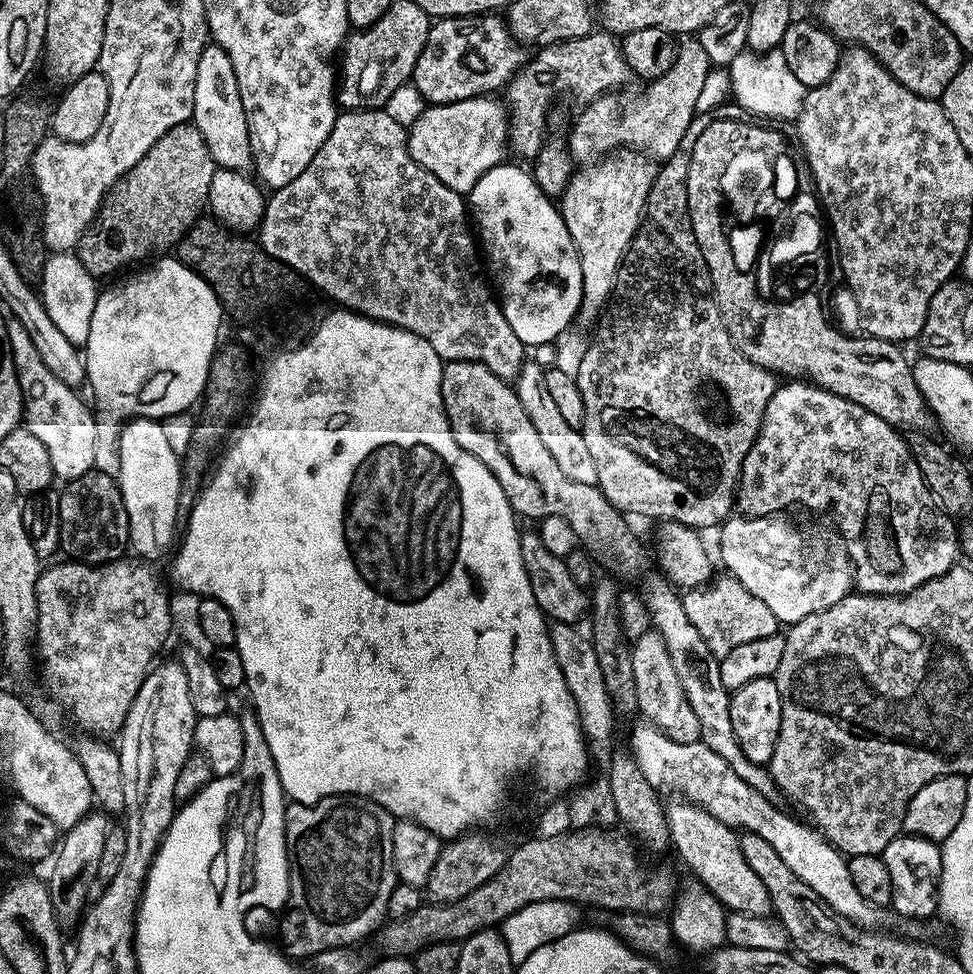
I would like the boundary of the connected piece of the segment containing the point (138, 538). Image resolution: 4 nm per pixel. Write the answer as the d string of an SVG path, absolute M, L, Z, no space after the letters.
M137 418L121 427L118 483L128 515L131 551L136 551L140 558L162 555L171 546L172 539L174 544L178 536L176 519L182 516L182 460L174 454L174 450L170 450L159 419Z

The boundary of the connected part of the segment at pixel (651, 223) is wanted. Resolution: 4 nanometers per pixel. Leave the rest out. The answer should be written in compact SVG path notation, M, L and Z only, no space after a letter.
M707 115L695 116L690 126L686 126L686 134L682 134L682 142L678 142L678 150L674 150L674 154L670 154L670 158L657 167L656 177L650 186L650 194L644 203L644 214L640 218L636 237L628 248L628 255L624 257L619 272L616 273L614 299L607 305L606 315L595 329L597 332L592 345L585 350L580 365L574 368L578 390L582 390L582 406L586 406L586 418L582 431L586 438L586 447L590 450L590 458L594 458L594 466L598 466L596 487L602 490L602 494L606 494L606 498L620 512L625 514L633 512L636 516L657 516L657 521L685 524L687 528L697 530L712 527L715 529L733 515L742 462L746 454L750 454L750 446L758 438L762 418L766 414L766 406L778 387L777 377L767 372L762 366L750 362L750 358L746 358L746 354L742 354L742 350L738 350L736 343L730 338L712 291L708 263L702 258L698 238L694 238L686 194L686 178L690 174L690 154L694 150L694 142L698 142L698 137L702 135L702 130L706 130L708 123L710 120Z

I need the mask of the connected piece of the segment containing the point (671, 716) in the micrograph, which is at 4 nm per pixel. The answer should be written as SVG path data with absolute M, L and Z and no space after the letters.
M655 630L642 634L632 644L632 661L634 662L634 686L638 690L638 702L636 703L639 715L647 723L659 728L674 742L686 742L687 744L697 743L700 739L698 730L698 718L694 710L690 710L690 702L686 702L686 694L682 690L682 682L678 682L678 673L674 670L674 662L670 660L670 654L666 650L666 642L662 640L662 634Z

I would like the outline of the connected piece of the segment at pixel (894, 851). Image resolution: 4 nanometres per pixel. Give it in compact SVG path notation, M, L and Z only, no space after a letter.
M901 834L895 836L883 852L886 870L890 870L892 883L891 911L900 916L909 916L912 920L924 920L927 916L936 916L940 899L940 871L942 858L941 845L935 840L921 836Z

